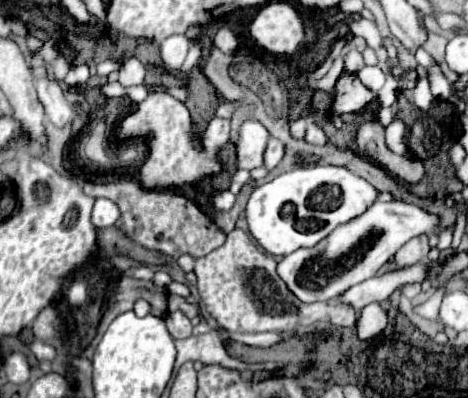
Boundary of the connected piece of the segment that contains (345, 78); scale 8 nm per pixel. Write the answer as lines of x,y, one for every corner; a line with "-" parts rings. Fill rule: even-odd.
342,70
342,74
338,76
338,80
334,84
332,102
330,102
330,108
326,110
326,118
336,128
340,128
342,114
360,112
372,98
374,98
374,94
360,82
356,72

